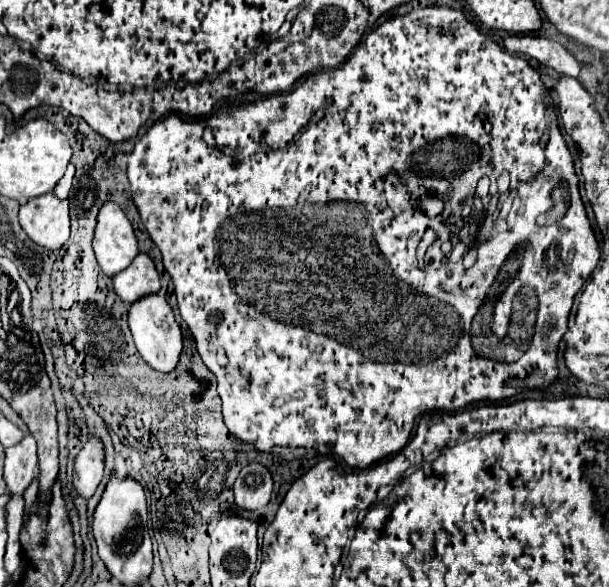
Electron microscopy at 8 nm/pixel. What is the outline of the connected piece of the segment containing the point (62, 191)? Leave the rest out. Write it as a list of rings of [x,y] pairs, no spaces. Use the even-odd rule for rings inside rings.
[[[68,165],[64,177],[58,181],[58,185],[56,185],[56,189],[54,189],[54,195],[58,195],[60,199],[66,199],[66,197],[68,197],[68,191],[70,191],[70,187],[72,187],[72,179],[74,179],[74,167]]]

